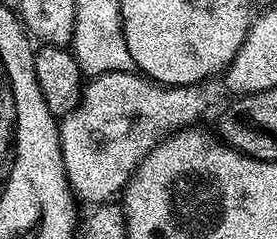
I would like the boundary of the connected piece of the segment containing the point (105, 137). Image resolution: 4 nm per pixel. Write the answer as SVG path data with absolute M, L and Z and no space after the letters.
M113 71L92 78L82 88L79 104L59 123L63 167L76 200L84 199L90 205L114 200L131 180L139 162L161 140L198 124L195 122L207 107L203 89L199 85L164 85L135 71Z

